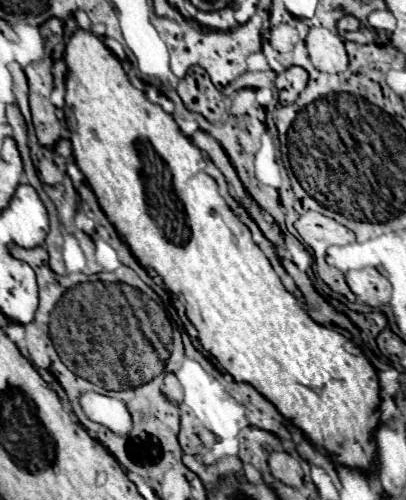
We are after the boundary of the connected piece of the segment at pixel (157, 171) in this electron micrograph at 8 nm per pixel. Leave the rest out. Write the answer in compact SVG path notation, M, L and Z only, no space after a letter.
M76 29L66 45L64 51L64 61L68 67L66 73L66 105L64 105L64 115L66 115L66 123L70 129L70 141L72 141L72 149L74 149L74 159L76 165L80 167L80 171L84 173L88 185L92 187L92 191L98 197L98 203L102 207L102 211L106 213L106 217L110 219L110 223L116 227L116 231L124 237L124 241L128 243L128 247L132 249L134 257L140 261L142 267L152 267L164 281L164 287L174 293L186 307L186 315L188 319L194 323L194 327L198 329L198 339L202 343L202 347L236 379L236 381L244 381L250 383L252 387L256 387L270 403L274 403L274 407L296 427L300 427L304 431L304 435L316 445L326 449L332 459L336 463L344 463L344 465L352 465L352 467L360 467L360 469L368 469L370 461L372 461L372 433L378 427L378 391L380 391L380 383L378 383L378 371L372 367L372 363L362 355L362 351L358 347L354 347L342 333L324 327L320 323L316 323L300 305L300 301L286 291L286 287L282 285L278 273L272 269L268 257L264 255L264 251L254 243L250 229L240 221L240 217L236 215L236 211L232 211L232 207L224 201L224 197L218 193L218 185L216 181L206 173L206 157L202 155L202 151L186 137L182 135L178 123L174 121L174 117L170 113L166 113L160 105L150 103L144 95L144 91L136 89L130 81L128 75L124 73L118 57L104 45L102 37L94 35L92 31L86 29Z

